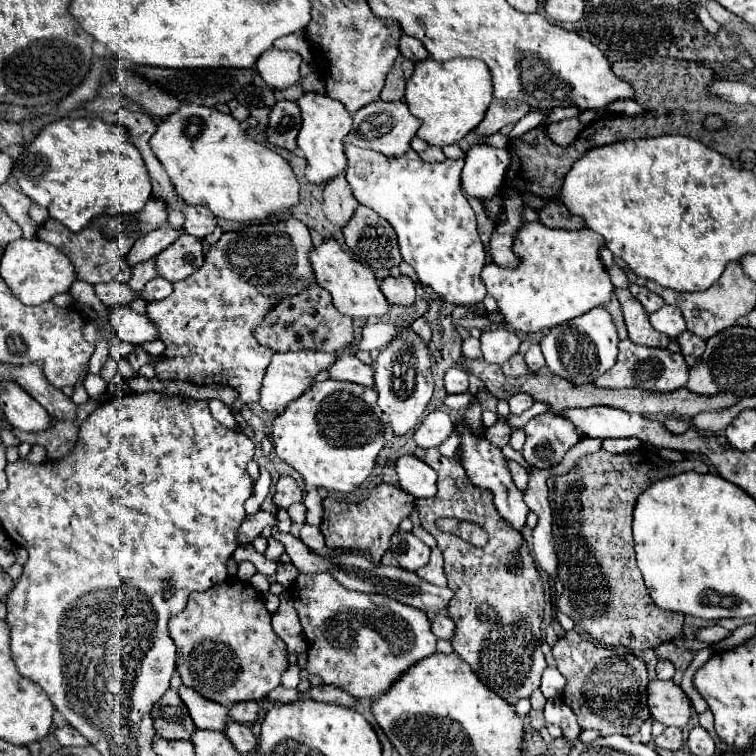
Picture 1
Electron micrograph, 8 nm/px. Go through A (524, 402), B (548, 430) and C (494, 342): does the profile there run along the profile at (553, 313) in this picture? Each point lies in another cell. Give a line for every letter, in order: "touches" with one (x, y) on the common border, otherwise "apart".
A: apart
B: apart
C: touches (510, 328)

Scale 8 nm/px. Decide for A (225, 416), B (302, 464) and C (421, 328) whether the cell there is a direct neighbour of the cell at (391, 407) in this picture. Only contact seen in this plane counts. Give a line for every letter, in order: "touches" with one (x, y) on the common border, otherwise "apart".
A: apart
B: touches (380, 408)
C: touches (417, 335)

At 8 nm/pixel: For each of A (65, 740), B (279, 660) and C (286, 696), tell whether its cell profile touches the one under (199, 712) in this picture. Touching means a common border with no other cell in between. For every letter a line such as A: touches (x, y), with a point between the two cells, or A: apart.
A: apart
B: touches (205, 697)
C: apart

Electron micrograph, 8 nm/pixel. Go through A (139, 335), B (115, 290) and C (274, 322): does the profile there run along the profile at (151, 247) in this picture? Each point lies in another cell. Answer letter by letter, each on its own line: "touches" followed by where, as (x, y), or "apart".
A: apart
B: apart
C: apart

